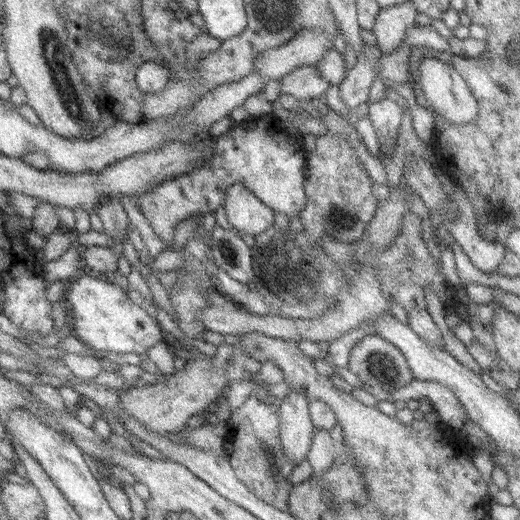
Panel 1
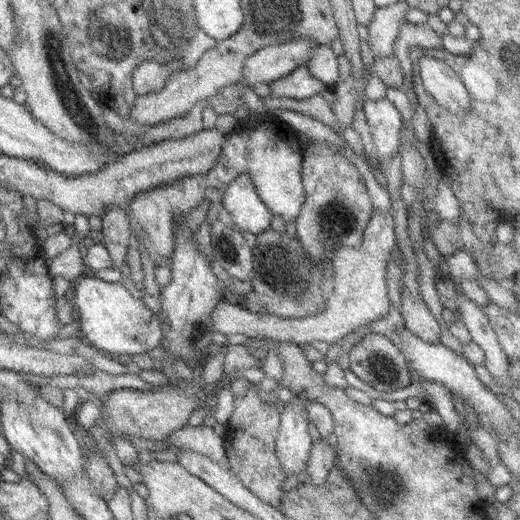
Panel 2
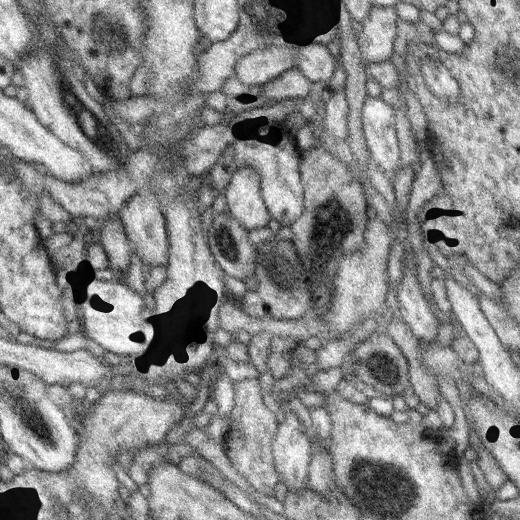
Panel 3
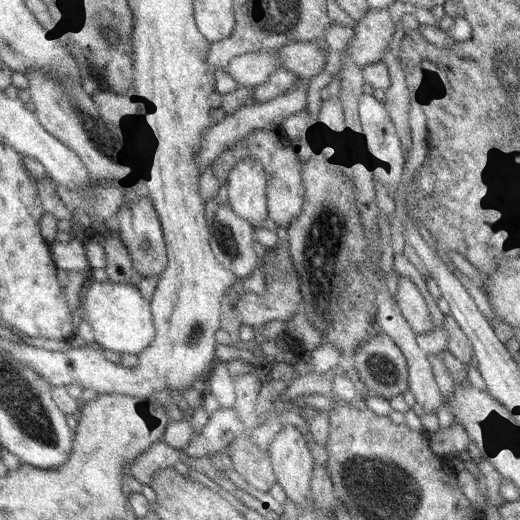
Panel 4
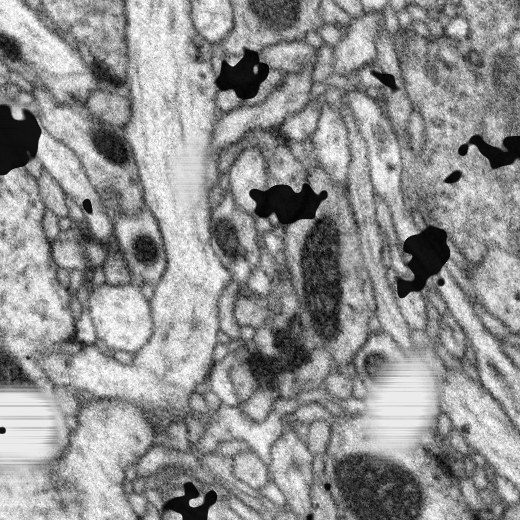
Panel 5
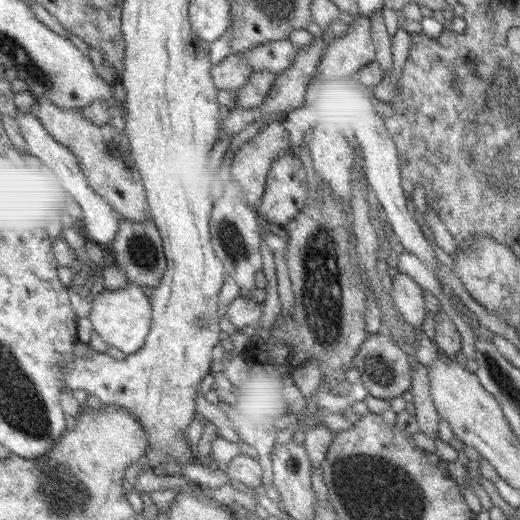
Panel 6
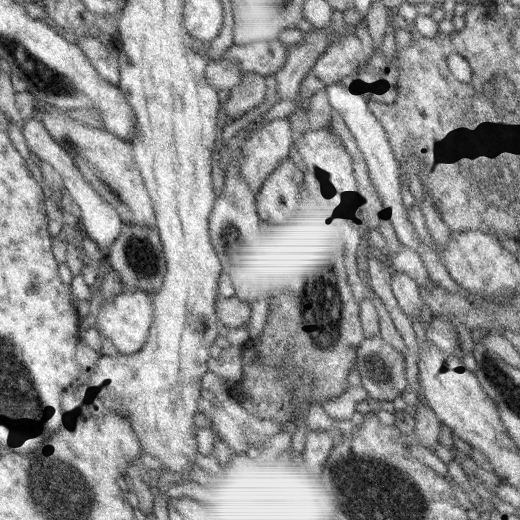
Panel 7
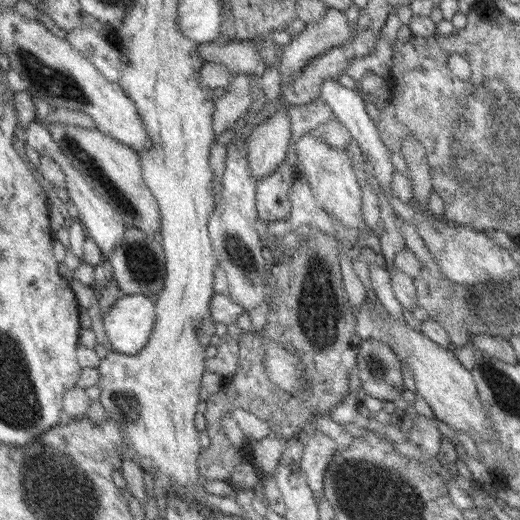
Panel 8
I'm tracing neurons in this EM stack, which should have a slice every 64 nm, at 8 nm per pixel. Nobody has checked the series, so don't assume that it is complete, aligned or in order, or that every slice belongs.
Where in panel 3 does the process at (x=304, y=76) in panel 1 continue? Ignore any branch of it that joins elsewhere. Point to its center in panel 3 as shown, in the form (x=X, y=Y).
(x=291, y=84)

